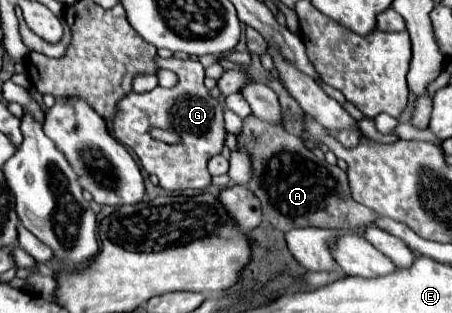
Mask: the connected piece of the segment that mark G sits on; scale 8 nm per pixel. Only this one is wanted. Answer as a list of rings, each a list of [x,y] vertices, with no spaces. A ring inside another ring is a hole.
[[[164,59],[162,65],[172,67],[180,81],[170,87],[154,87],[148,93],[128,93],[116,105],[116,115],[112,119],[114,137],[130,147],[142,167],[150,175],[158,175],[160,187],[164,189],[204,189],[210,185],[210,173],[206,163],[210,157],[222,153],[226,141],[224,125],[224,105],[210,95],[204,87],[204,67],[198,59]],[[154,127],[174,129],[182,141],[162,143],[150,135]]]

